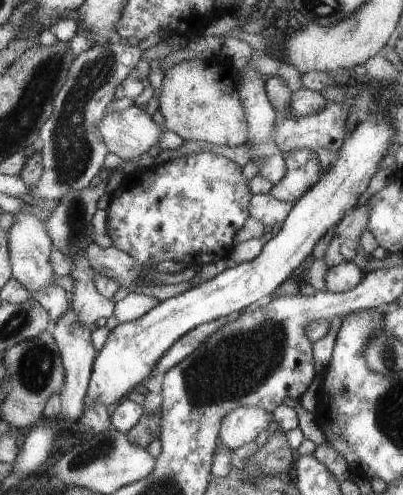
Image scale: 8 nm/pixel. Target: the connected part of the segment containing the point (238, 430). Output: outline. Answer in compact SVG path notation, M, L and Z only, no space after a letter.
M241 406L230 411L220 424L220 436L230 450L254 441L260 432L269 432L274 418L259 406Z

